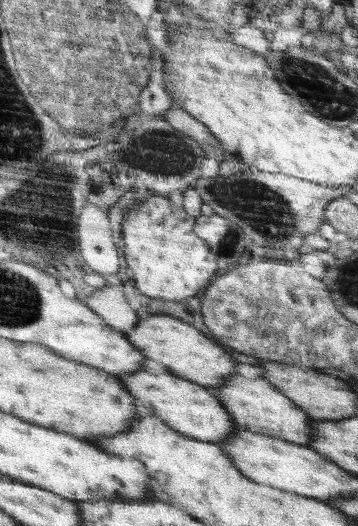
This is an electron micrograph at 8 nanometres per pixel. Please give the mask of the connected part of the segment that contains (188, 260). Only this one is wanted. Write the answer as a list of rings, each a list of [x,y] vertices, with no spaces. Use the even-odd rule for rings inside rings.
[[[150,196],[128,210],[122,224],[124,256],[136,280],[136,288],[142,294],[164,299],[170,304],[172,300],[188,300],[210,285],[218,272],[216,256],[209,243],[194,233],[195,222],[183,206],[162,196]]]

